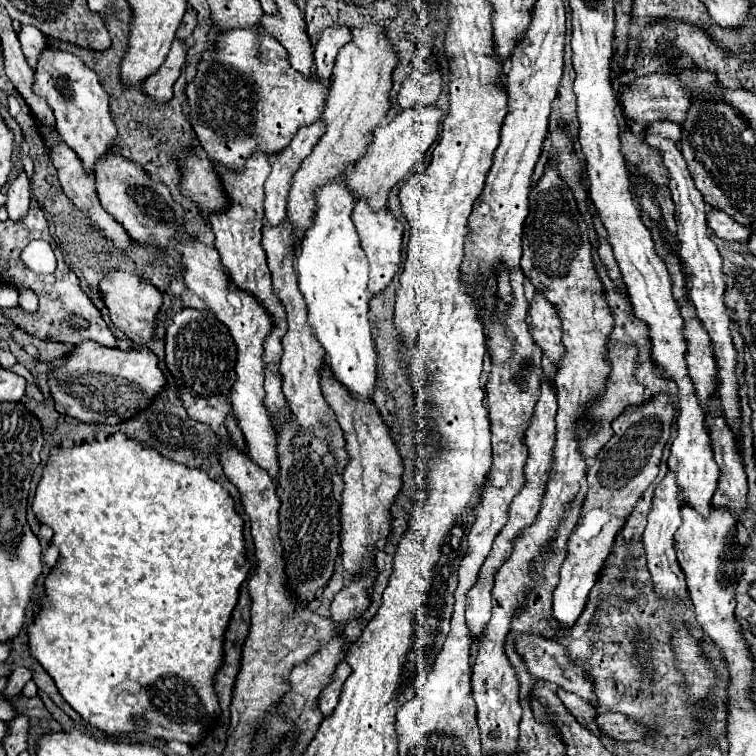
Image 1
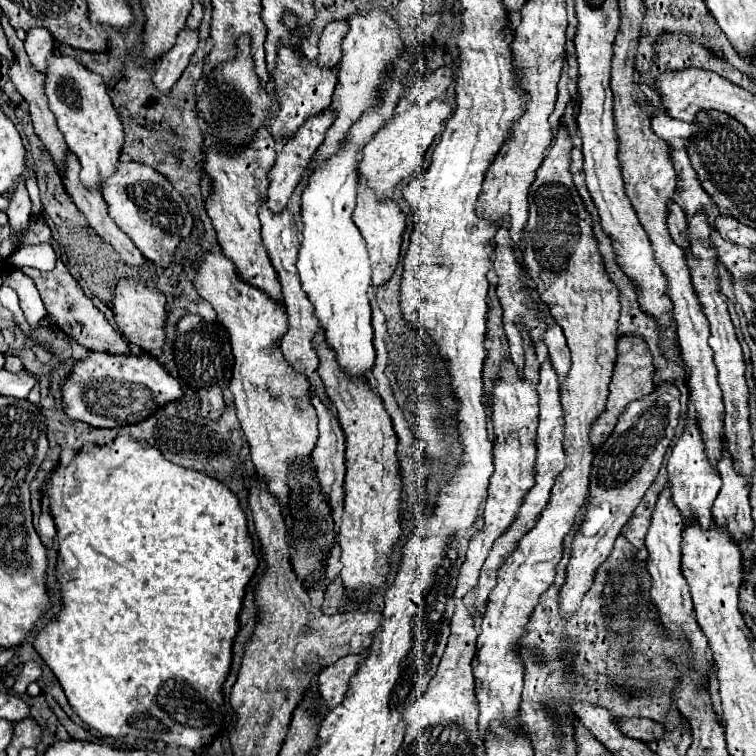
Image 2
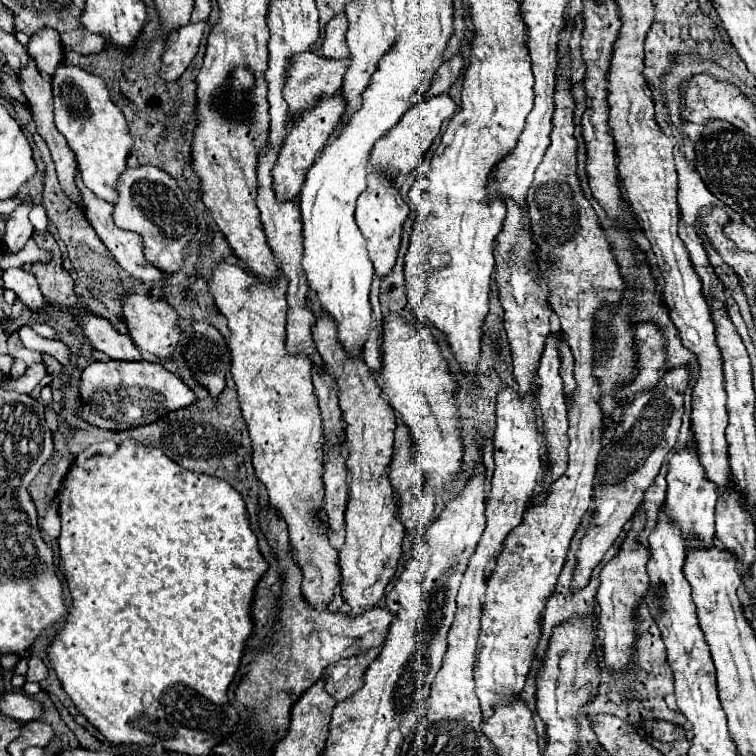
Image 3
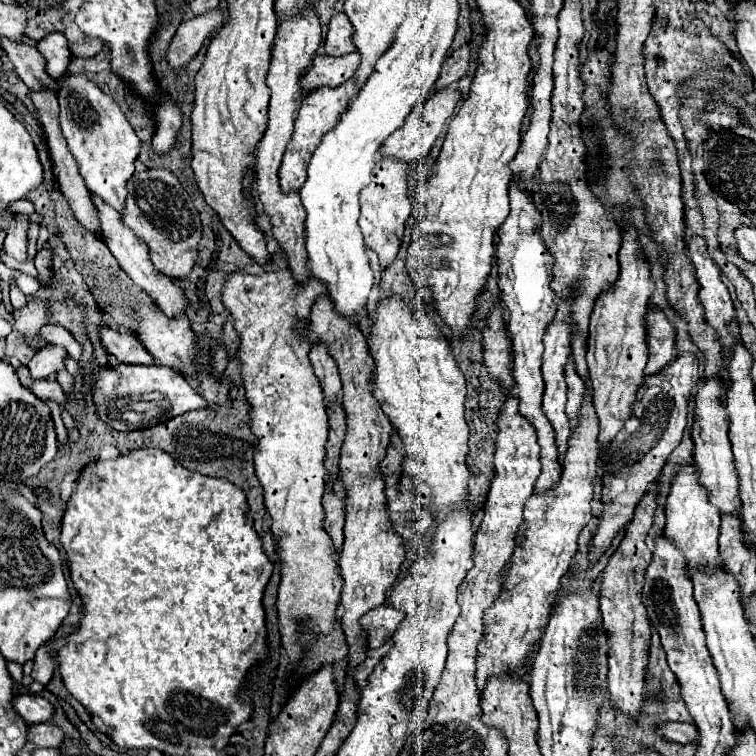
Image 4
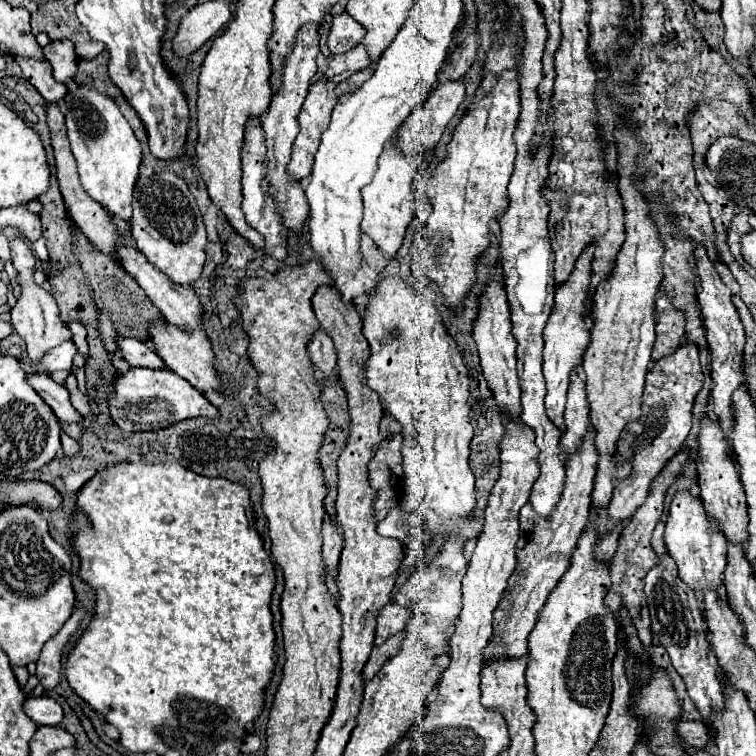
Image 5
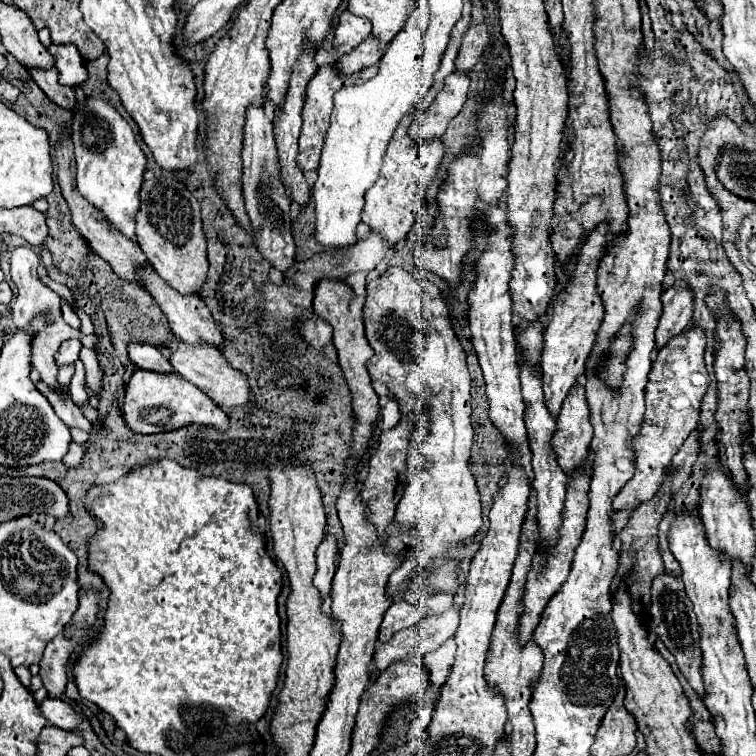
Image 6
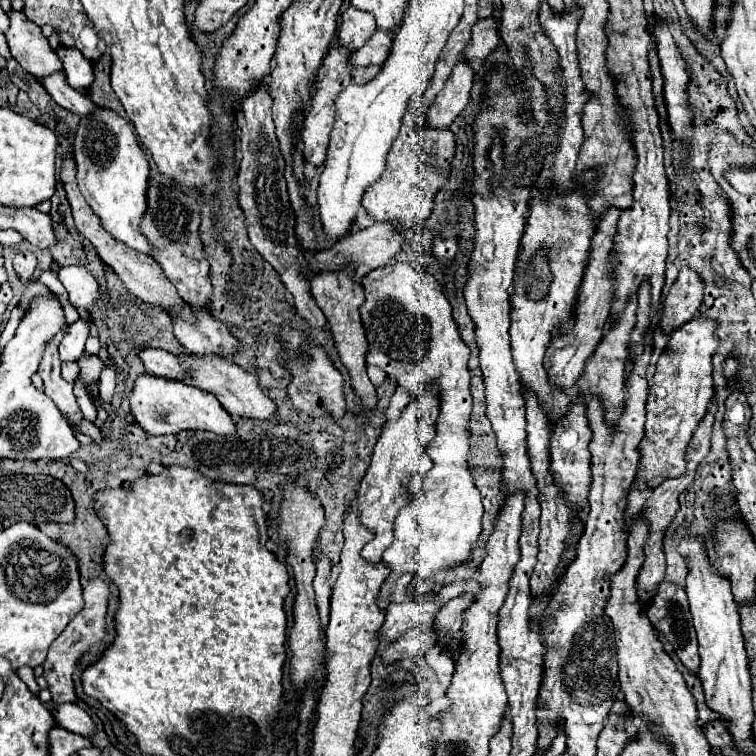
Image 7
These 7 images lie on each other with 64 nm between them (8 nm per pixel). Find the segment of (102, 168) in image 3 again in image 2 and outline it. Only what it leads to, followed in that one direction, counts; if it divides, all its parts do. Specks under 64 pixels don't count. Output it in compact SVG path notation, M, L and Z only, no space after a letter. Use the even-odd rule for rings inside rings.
M54 54L48 60L46 70L46 96L50 110L56 116L58 130L64 134L70 152L74 152L82 164L82 184L94 192L102 192L102 182L116 172L116 164L120 162L120 152L126 140L122 120L108 96L104 80L70 56Z

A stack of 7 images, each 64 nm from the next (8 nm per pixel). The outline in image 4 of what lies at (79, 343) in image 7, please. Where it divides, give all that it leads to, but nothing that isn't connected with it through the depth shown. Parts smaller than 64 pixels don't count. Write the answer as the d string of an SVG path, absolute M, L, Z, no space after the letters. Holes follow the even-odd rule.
M52 344L44 350L38 350L28 364L32 378L48 378L50 374L56 374L56 372L64 370L66 368L64 366L66 358L68 358L68 352L62 346Z

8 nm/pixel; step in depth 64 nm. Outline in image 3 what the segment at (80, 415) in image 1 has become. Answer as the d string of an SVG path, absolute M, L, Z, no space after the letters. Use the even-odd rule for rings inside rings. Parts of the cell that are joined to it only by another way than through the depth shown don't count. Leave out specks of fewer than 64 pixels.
M110 360L110 362L92 362L84 368L82 372L82 384L80 384L80 394L82 394L82 402L86 402L84 406L84 420L88 420L94 426L100 428L108 428L108 430L130 430L130 428L138 428L144 424L152 424L154 420L158 420L160 416L166 416L168 412L176 412L180 408L188 408L192 404L196 404L196 396L194 392L172 372L168 372L162 364L152 364L152 362L120 362L120 360Z

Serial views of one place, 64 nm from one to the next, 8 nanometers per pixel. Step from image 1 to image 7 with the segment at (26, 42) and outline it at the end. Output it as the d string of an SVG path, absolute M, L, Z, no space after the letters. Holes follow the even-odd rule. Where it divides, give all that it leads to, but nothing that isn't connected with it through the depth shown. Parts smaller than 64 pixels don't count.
M60 46L56 50L56 54L60 56L60 60L64 62L64 74L66 80L72 88L86 92L92 82L94 82L94 66L88 58L84 58L84 54L76 48L64 48Z

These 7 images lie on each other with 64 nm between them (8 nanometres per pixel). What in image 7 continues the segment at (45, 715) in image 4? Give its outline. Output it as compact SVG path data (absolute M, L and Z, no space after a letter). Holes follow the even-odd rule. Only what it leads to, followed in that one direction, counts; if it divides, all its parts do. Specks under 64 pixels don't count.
M62 704L58 706L56 710L52 710L54 718L56 718L56 724L74 734L80 734L80 736L86 736L86 738L94 738L96 734L96 726L94 726L94 720L76 704Z

